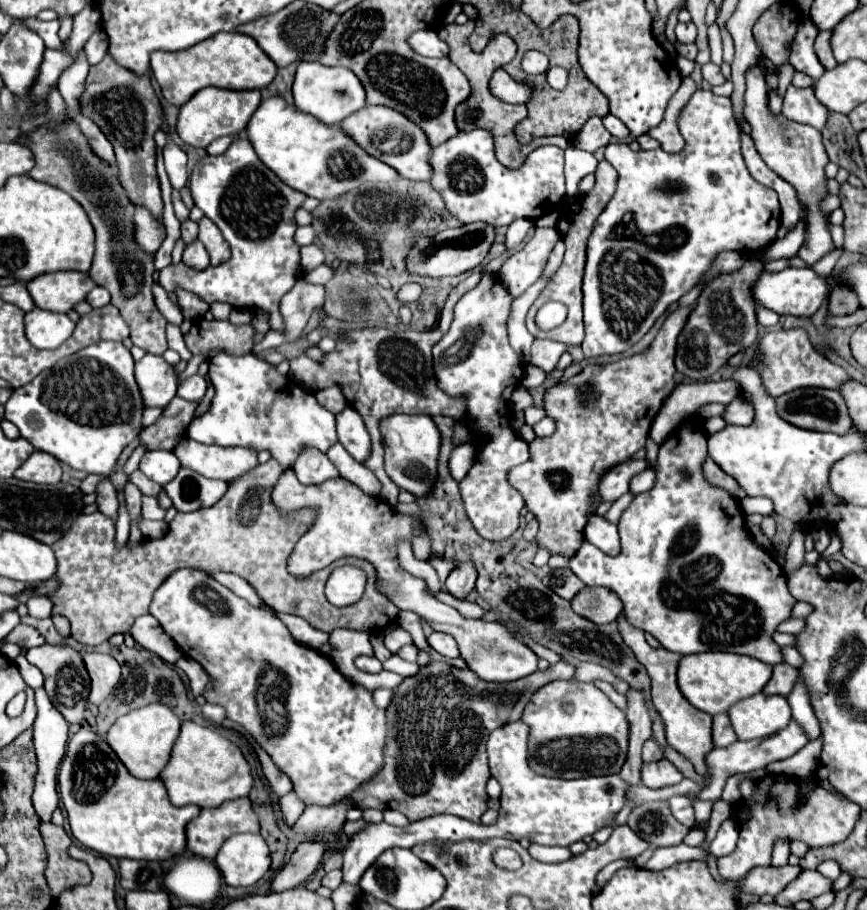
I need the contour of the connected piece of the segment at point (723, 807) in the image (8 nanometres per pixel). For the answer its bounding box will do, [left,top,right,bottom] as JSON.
[700,801,730,851]

